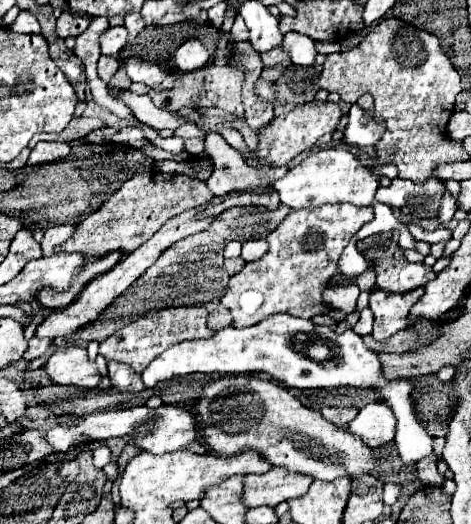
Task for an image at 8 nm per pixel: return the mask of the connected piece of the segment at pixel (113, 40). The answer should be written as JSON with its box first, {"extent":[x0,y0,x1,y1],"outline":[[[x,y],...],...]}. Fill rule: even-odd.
{"extent":[101,27,127,55],"outline":[[[109,27],[101,35],[101,53],[103,55],[117,55],[127,43],[127,29],[125,27]]]}

